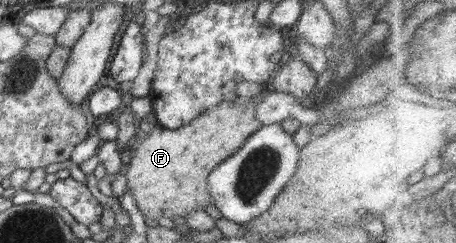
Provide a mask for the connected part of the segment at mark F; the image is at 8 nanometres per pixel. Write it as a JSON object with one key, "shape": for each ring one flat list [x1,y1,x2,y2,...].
{"shape":[[265,93,255,97,242,97,237,95,233,101,223,101,201,113,193,121,183,125,181,128,169,130,159,124,147,135,140,135,135,144,131,147,126,161,129,165,125,177,127,177,127,190,136,200,136,205,144,216,155,221,161,216,172,218,173,215,186,216,197,210,205,210,212,202,209,192,207,178,214,168,233,156,245,140,261,128,261,121,255,116,260,97]]}

